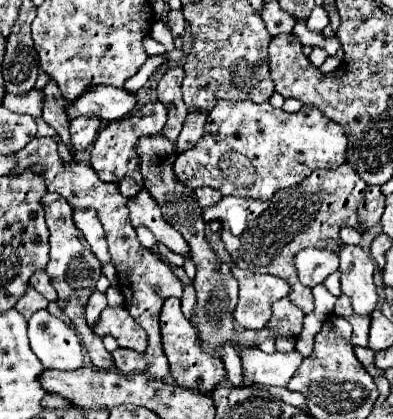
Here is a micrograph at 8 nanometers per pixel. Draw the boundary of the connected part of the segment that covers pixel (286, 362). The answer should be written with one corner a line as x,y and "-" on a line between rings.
242,348
244,378
262,386
286,386
302,360
296,350
264,354
260,348

